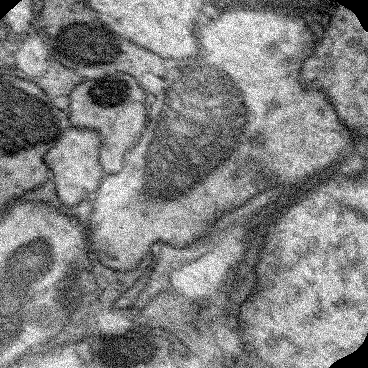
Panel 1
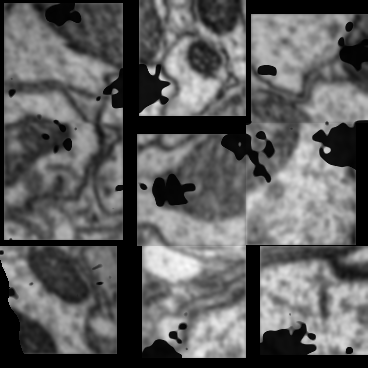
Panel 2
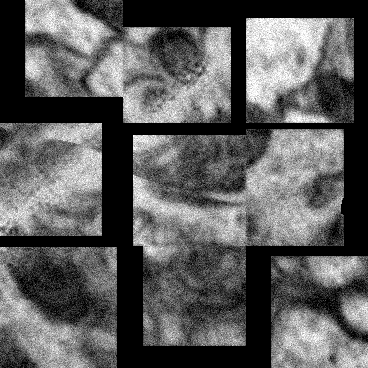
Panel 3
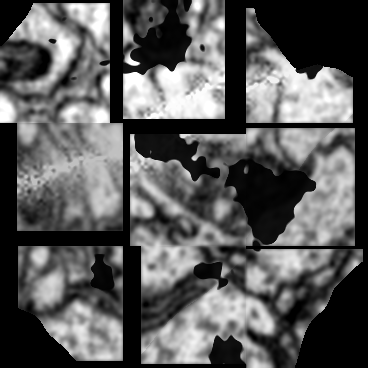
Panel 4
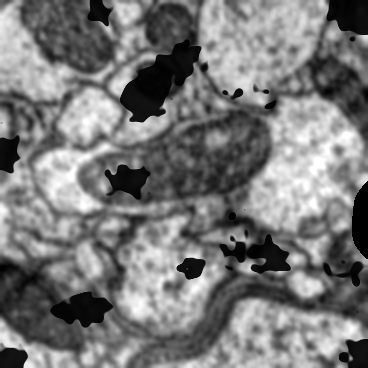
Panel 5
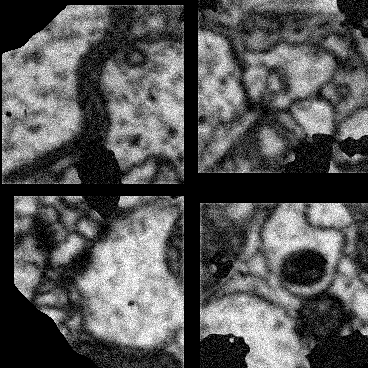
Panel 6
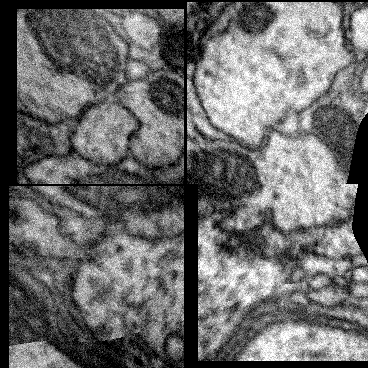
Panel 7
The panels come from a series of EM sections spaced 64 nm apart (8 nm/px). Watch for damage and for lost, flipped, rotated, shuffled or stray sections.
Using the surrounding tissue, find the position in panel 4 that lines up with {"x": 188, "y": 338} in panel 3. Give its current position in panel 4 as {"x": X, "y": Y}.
{"x": 67, "y": 289}

